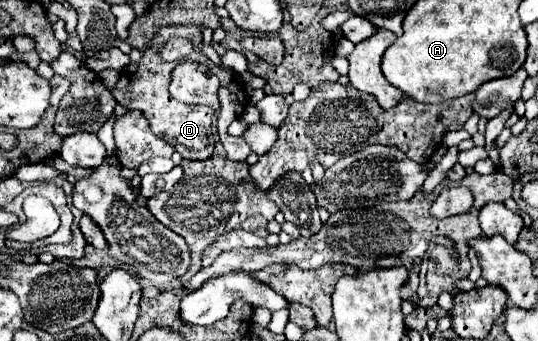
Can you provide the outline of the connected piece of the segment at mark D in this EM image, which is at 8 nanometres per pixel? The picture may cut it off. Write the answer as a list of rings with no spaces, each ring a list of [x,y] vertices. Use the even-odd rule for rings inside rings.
[[[144,48],[142,58],[138,62],[130,62],[126,68],[122,68],[120,78],[116,86],[112,88],[112,96],[118,104],[144,112],[144,118],[150,122],[152,132],[172,144],[176,152],[186,160],[204,160],[212,156],[214,150],[214,138],[212,138],[212,108],[206,106],[188,106],[178,100],[174,100],[168,92],[170,86],[170,72],[174,68],[174,62],[162,62],[156,58],[156,48]]]

